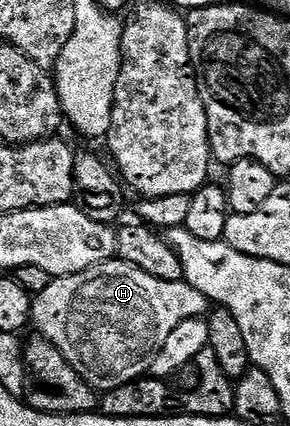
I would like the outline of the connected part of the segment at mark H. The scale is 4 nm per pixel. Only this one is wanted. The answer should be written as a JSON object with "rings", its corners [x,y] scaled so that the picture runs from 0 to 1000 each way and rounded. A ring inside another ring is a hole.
{"rings":[[[390,603],[266,646],[183,653],[179,664],[114,700],[110,758],[138,775],[128,779],[200,817],[214,838],[241,847],[248,864],[307,904],[355,923],[507,883],[524,866],[524,836],[545,831],[559,810],[572,810],[572,791],[586,791],[586,782],[600,782],[628,754],[686,749],[714,742],[721,730],[717,700],[648,664],[517,650],[517,641]]]}

